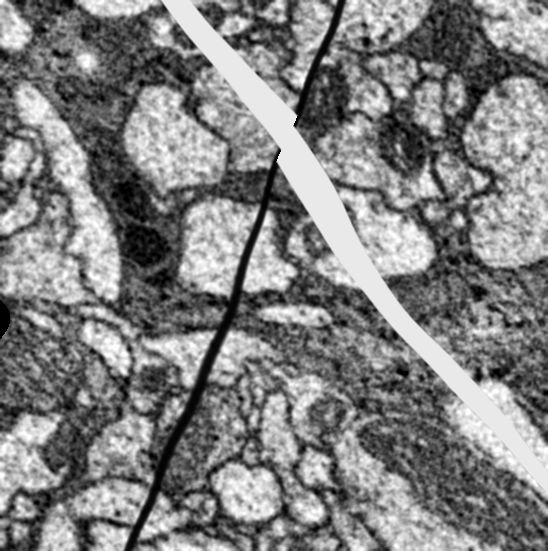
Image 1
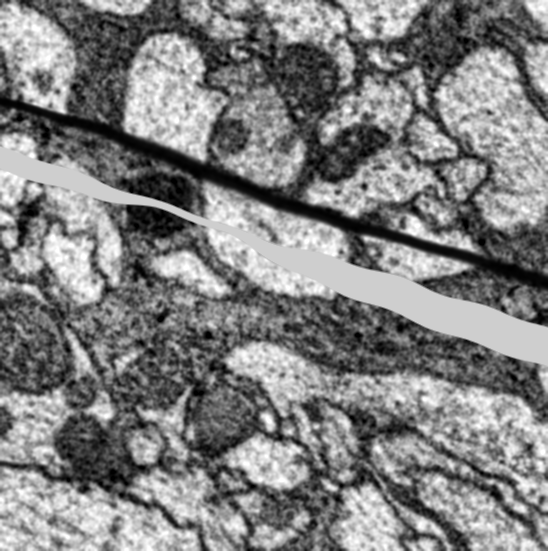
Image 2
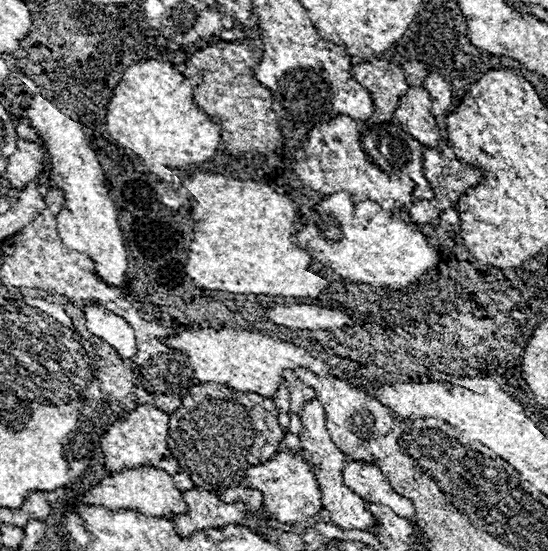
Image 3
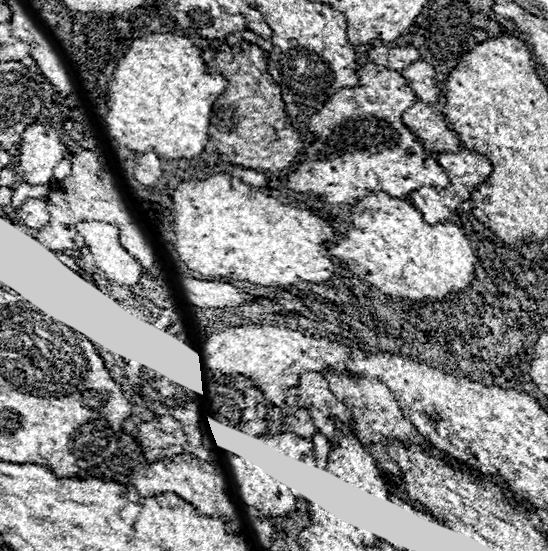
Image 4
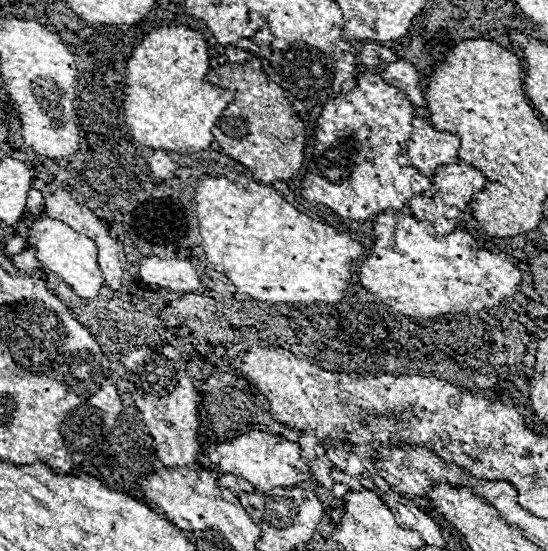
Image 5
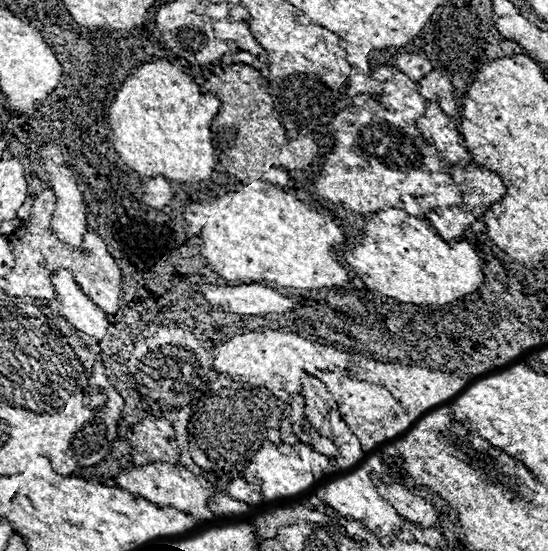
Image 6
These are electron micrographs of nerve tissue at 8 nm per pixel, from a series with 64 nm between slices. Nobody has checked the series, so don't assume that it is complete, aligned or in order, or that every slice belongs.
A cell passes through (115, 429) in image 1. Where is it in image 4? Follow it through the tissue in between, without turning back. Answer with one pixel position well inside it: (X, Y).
(162, 438)

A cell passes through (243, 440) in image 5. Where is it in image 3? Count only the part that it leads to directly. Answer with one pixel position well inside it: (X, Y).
(290, 491)

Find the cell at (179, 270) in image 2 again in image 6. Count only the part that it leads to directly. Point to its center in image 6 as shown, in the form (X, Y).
(253, 300)

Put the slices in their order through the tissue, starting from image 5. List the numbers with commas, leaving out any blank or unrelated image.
5, 2, 4, 6, 3, 1

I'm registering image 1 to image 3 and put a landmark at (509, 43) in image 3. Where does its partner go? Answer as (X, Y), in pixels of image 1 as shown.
(524, 36)

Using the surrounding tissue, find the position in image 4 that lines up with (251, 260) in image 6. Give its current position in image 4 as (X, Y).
(221, 258)

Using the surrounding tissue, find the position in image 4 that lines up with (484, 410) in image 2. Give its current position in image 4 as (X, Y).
(478, 409)

